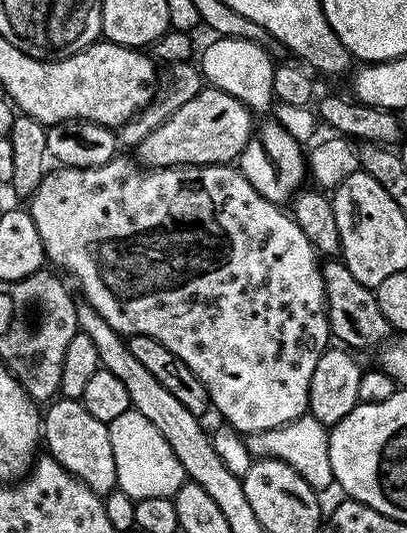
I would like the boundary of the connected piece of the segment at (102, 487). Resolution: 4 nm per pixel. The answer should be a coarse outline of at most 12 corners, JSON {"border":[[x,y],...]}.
{"border":[[80,400],[48,404],[42,440],[87,489],[118,490],[108,424]]}

